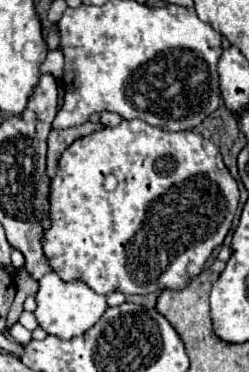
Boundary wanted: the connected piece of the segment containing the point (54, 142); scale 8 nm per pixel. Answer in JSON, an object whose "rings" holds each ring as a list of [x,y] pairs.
{"rings":[[[86,121],[78,127],[68,127],[68,129],[52,129],[50,135],[48,135],[48,159],[46,159],[46,173],[48,177],[54,177],[56,173],[56,165],[58,165],[58,159],[62,155],[62,151],[72,145],[76,139],[84,137],[84,135],[90,135],[92,131],[98,131],[102,125],[100,123],[92,123],[92,121]]]}

